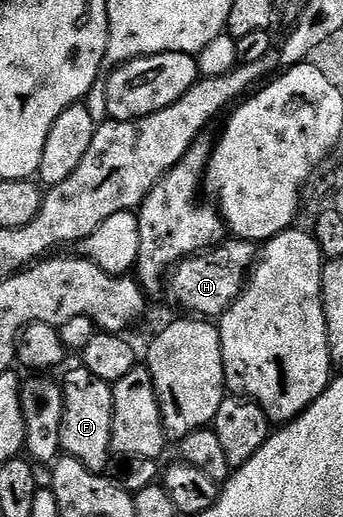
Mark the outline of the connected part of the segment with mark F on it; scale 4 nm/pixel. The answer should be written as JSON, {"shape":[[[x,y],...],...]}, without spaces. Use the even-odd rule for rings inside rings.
{"shape":[[[78,364],[75,370],[60,378],[63,412],[62,427],[59,430],[61,453],[68,458],[80,460],[84,468],[94,474],[102,474],[112,457],[112,412],[114,411],[114,388],[111,383],[92,376],[86,367]]]}

